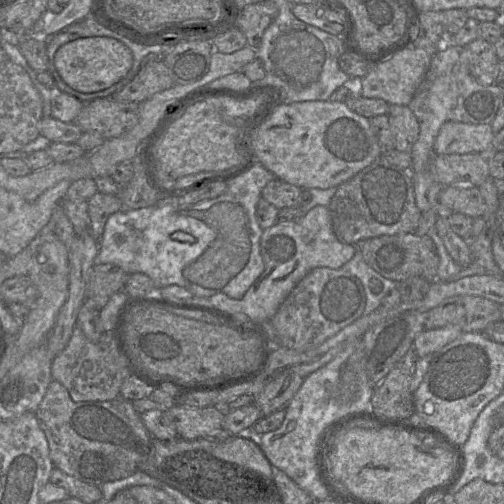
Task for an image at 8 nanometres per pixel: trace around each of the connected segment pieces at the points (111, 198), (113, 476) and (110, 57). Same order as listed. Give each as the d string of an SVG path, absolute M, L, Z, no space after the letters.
M97 192L88 200L89 233L95 240L101 240L108 217L121 209L118 195Z
M57 380L50 382L36 412L54 467L87 484L101 486L138 471L151 455L154 438L133 402L119 396L108 401L75 402Z
M83 37L62 45L54 56L54 68L72 89L99 92L124 79L133 66L133 54L121 41L110 37Z

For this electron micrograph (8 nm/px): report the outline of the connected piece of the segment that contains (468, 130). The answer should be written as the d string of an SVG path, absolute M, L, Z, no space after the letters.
M448 121L442 125L434 143L437 155L491 154L495 134L490 124Z

